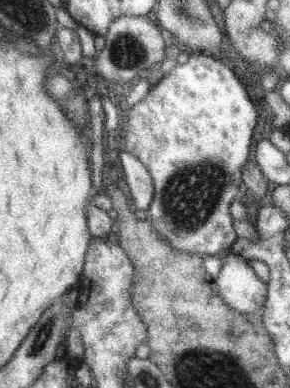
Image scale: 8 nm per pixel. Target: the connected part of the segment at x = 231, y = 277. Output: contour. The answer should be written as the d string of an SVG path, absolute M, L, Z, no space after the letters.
M232 252L223 254L222 268L216 280L220 295L223 296L224 301L232 309L236 309L242 315L250 315L250 313L260 313L262 315L268 299L269 284L264 283L264 280L260 279L256 269L252 267L250 260Z

